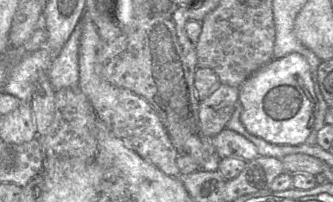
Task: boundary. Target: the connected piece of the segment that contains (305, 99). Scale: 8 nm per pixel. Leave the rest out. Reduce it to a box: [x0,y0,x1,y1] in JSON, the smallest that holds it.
[239,53,317,145]

